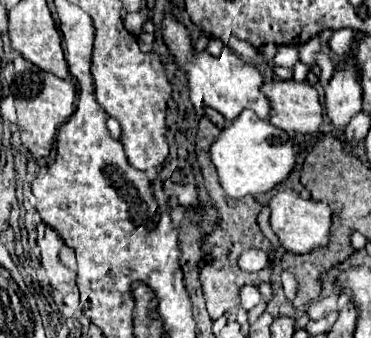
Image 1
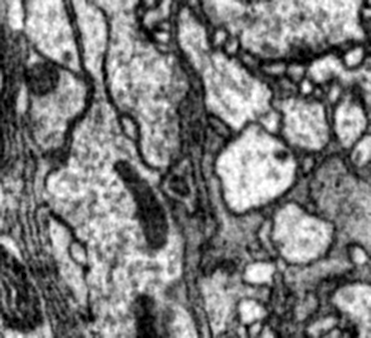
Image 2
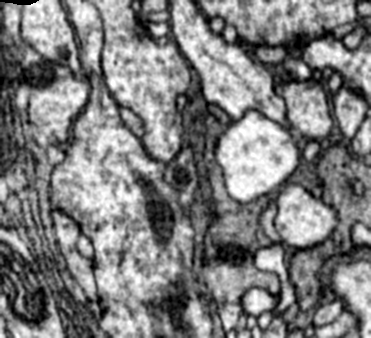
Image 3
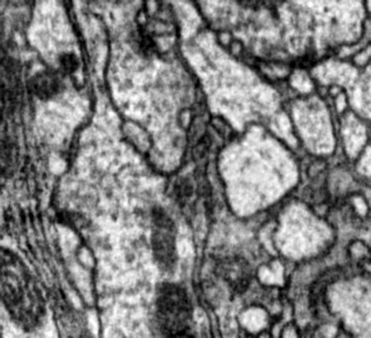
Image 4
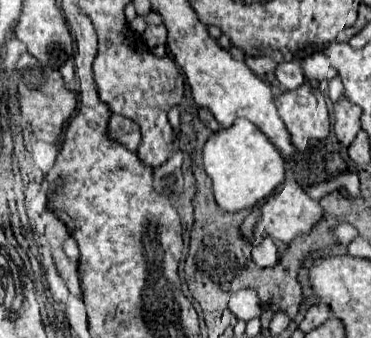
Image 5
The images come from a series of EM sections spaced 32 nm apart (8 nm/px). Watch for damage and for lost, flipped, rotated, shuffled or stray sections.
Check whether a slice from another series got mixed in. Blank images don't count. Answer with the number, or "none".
none

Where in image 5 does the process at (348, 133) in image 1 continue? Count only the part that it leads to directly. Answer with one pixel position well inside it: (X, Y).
(359, 151)

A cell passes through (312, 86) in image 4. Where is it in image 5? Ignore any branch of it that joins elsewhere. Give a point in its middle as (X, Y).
(290, 74)

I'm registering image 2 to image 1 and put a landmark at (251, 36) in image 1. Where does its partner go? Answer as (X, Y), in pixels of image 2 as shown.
(261, 50)

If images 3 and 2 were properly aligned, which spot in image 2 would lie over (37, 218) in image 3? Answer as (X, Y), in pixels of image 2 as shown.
(30, 220)

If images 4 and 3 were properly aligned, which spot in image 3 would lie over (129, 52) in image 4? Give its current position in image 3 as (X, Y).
(122, 40)

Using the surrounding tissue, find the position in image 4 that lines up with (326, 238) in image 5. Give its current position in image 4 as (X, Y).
(333, 256)

